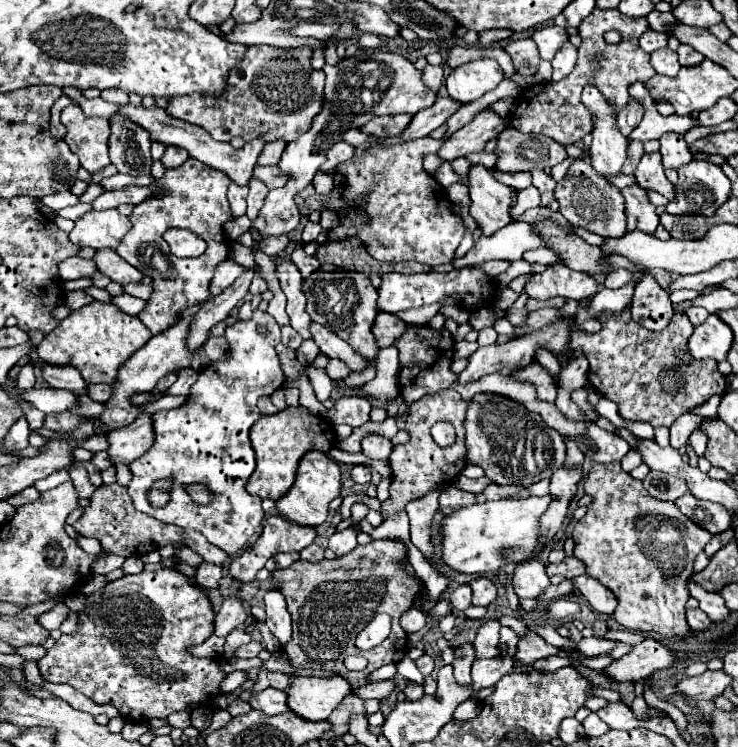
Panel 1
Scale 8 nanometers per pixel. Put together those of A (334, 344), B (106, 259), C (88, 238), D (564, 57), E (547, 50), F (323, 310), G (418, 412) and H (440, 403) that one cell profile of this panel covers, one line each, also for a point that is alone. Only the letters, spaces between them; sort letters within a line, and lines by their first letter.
A
B
C
D
E
F
G H

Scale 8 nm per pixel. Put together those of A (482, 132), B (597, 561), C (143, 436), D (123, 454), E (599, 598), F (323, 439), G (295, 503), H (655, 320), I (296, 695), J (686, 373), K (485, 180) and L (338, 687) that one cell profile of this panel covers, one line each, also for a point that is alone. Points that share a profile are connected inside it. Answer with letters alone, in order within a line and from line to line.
A
B
C D
E
F
G
H
I L
J
K

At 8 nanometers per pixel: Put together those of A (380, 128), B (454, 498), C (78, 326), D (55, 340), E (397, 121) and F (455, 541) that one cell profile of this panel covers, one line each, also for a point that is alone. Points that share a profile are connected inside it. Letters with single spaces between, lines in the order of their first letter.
A E
B
C D
F

